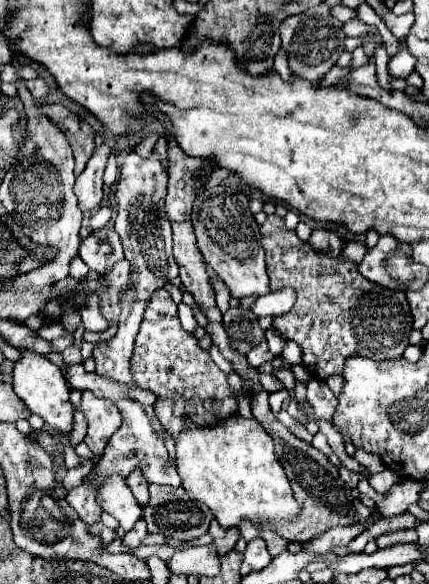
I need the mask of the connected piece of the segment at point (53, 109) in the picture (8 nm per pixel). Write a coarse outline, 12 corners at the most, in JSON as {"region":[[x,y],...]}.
{"region":[[62,104],[42,112],[68,138],[82,174],[94,152],[92,126]]}

